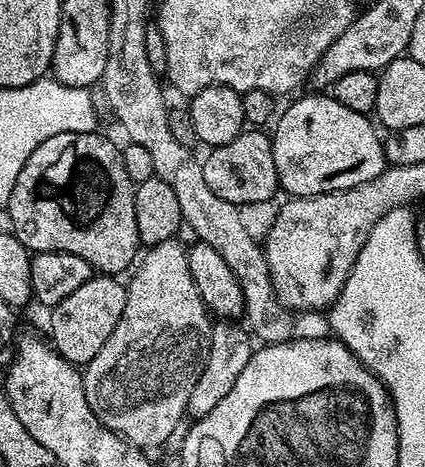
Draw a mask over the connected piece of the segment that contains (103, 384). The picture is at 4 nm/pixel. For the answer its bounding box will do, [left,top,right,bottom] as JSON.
[83,237,214,449]

